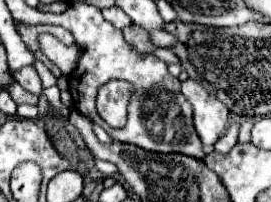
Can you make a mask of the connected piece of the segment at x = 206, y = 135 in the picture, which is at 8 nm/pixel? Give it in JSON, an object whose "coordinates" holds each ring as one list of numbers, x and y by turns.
{"coordinates":[[187,79,183,83,181,93,189,99,189,103,195,109,193,121,195,121,195,129,197,129,203,145,213,145,227,129,229,109,225,109,225,105,217,97,209,95,193,79]]}

